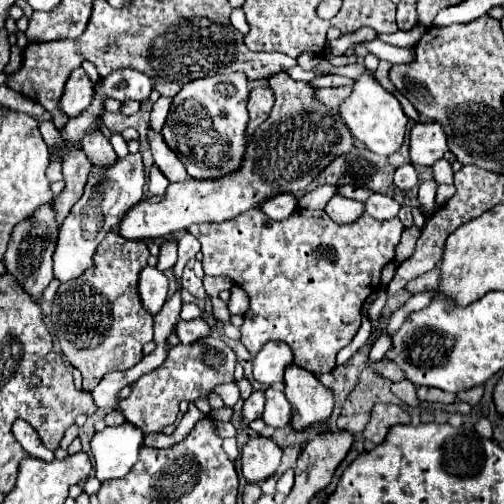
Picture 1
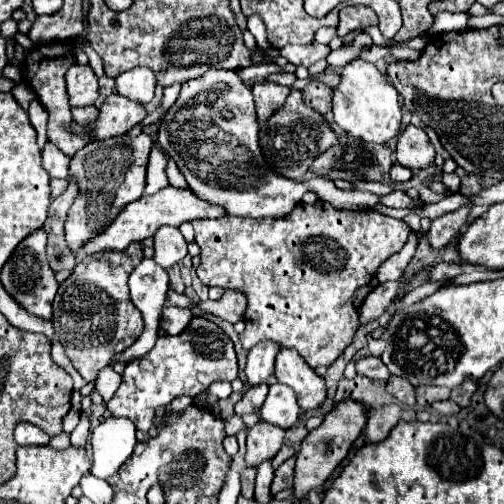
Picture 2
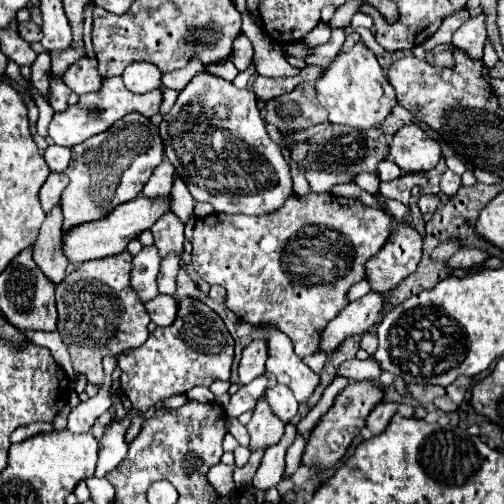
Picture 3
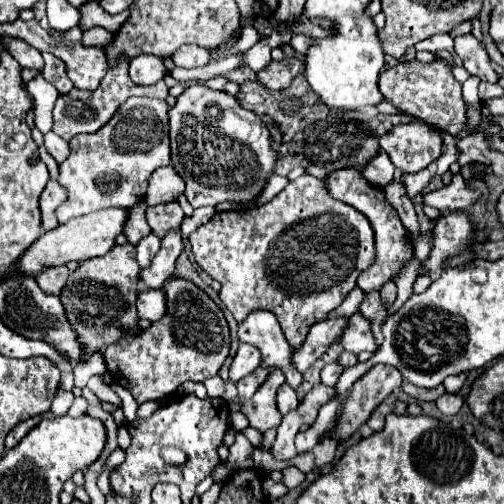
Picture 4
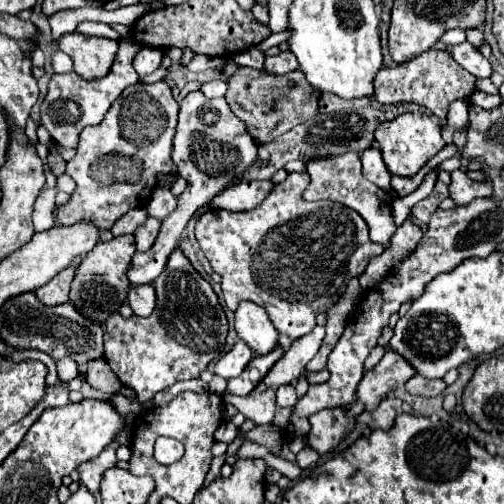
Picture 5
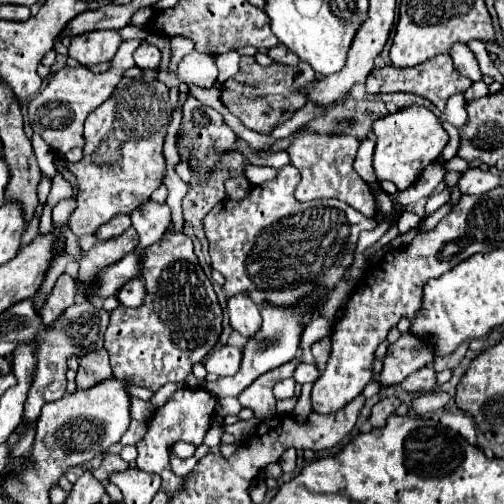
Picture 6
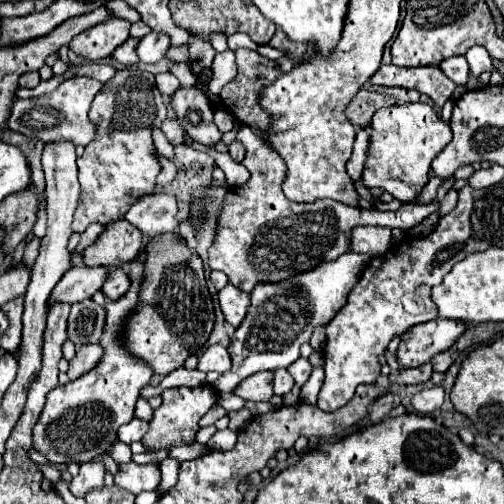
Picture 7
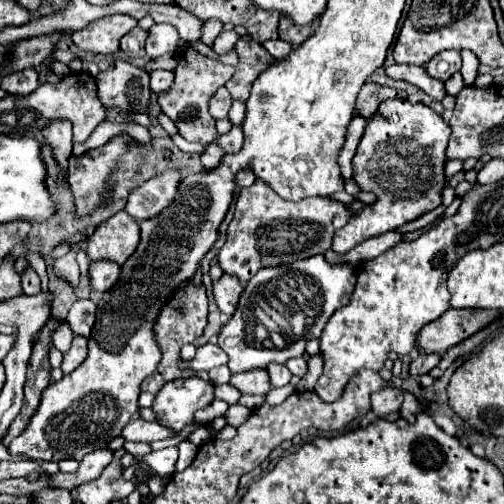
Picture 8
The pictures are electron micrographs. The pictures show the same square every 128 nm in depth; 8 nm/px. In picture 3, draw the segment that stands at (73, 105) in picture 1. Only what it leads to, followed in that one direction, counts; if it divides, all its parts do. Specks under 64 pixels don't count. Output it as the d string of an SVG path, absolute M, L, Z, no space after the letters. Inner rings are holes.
M88 56L80 58L78 62L74 62L68 68L62 80L78 96L100 90L102 78L98 74L98 62L96 62L96 58L88 58Z

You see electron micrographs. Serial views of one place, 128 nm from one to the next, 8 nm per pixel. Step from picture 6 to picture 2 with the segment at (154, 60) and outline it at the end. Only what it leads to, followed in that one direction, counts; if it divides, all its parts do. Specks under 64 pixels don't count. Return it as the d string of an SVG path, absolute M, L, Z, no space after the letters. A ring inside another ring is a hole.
M132 68L116 78L116 90L130 100L148 104L154 98L156 76L150 68Z

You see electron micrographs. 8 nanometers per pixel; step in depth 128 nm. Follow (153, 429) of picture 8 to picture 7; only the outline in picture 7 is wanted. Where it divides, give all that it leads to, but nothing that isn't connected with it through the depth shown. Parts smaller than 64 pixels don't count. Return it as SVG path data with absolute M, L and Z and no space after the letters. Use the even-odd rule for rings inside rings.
M132 418L128 424L124 424L118 430L118 440L126 442L126 444L132 444L136 440L142 440L144 434L146 434L146 430L148 430L148 422L144 422L140 418Z

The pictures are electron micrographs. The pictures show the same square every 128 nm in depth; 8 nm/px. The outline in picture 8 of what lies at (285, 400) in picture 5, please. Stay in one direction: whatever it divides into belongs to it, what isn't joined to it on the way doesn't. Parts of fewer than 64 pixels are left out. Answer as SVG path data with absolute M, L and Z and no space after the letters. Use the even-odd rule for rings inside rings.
M268 364L266 370L268 370L272 386L286 386L290 382L290 378L292 378L290 370L284 364Z

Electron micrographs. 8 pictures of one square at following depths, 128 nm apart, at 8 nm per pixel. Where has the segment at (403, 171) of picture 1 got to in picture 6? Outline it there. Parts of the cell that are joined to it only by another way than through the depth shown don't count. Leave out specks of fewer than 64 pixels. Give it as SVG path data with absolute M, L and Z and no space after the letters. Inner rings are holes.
M370 134L368 138L364 138L358 146L358 152L356 152L356 158L354 158L354 170L358 172L358 176L368 182L368 184L376 184L376 176L372 172L372 152L374 152L374 136Z

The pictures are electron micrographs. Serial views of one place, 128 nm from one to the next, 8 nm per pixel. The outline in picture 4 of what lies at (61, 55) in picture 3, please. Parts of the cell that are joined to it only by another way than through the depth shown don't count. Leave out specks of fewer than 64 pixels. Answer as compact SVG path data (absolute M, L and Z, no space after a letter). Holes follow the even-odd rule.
M95 26L84 32L82 44L84 46L104 46L112 41L113 34L100 26ZM44 54L44 60L46 60L46 64L42 68L42 76L50 84L54 84L60 92L70 92L70 88L74 88L74 84L66 74L66 64L52 54Z

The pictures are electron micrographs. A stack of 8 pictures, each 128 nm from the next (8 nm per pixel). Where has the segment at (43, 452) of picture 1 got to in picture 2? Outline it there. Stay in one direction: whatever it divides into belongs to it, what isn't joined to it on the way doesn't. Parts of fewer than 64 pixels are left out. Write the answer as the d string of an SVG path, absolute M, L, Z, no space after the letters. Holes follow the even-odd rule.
M20 422L14 430L14 438L20 446L44 446L50 444L50 438L44 430L40 430L38 426L32 426L28 422Z

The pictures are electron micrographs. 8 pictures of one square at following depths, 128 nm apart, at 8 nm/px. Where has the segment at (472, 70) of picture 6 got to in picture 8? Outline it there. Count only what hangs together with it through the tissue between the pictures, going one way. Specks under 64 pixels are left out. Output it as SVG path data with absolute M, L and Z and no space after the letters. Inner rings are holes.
M444 50L440 54L436 54L428 64L426 64L426 72L436 78L436 80L448 80L454 72L458 72L462 66L462 58L458 50Z

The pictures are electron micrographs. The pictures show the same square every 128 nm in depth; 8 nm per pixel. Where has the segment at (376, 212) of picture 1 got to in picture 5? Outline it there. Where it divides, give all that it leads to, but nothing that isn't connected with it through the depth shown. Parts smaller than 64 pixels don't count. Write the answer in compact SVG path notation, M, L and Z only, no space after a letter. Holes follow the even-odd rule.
M456 170L452 172L452 184L450 184L450 198L462 206L472 202L474 198L486 198L492 196L492 182L476 182L472 178L468 178L466 172Z

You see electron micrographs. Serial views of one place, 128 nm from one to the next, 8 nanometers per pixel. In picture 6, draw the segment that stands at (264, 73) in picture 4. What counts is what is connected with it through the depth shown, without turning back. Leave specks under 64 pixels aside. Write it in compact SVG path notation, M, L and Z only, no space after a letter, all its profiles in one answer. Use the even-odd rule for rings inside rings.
M278 44L276 48L270 48L268 56L274 62L282 62L282 64L298 64L300 62L300 58L294 52L290 52L288 48L284 48L284 44Z

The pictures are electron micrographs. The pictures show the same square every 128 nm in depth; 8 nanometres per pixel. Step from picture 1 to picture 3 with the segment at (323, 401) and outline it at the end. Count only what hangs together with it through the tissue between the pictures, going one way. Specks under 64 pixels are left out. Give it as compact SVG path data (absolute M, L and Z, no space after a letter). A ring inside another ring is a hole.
M260 324L260 328L266 332L268 346L266 372L272 372L276 376L276 382L288 386L298 402L306 402L318 386L318 374L312 372L300 356L296 356L286 334L282 334L272 324Z

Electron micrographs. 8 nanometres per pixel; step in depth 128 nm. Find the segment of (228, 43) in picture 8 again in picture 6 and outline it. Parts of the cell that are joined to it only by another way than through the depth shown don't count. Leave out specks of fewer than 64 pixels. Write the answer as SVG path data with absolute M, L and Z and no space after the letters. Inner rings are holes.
M230 50L230 52L216 56L216 66L220 70L220 76L218 76L220 86L238 70L238 60L240 60L240 54L236 50Z

